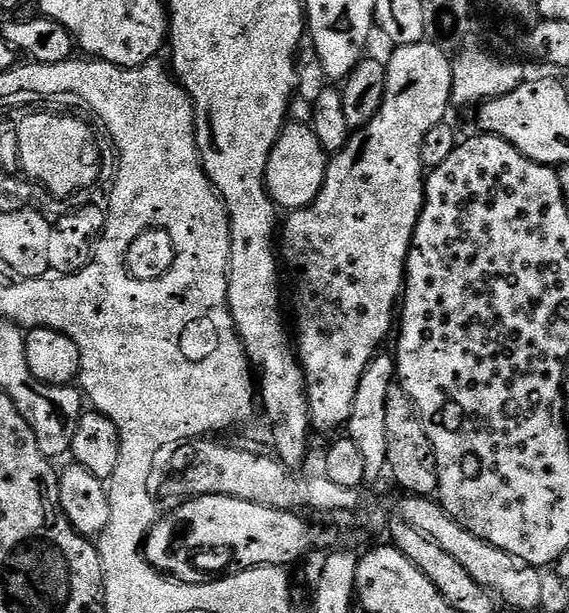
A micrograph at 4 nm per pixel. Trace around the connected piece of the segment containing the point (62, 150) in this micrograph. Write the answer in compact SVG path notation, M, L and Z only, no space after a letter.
M26 110L21 113L22 121L16 124L18 152L24 156L27 171L35 179L41 177L56 192L72 192L86 186L98 168L96 148L85 125L77 123L75 115L61 116L58 112Z

